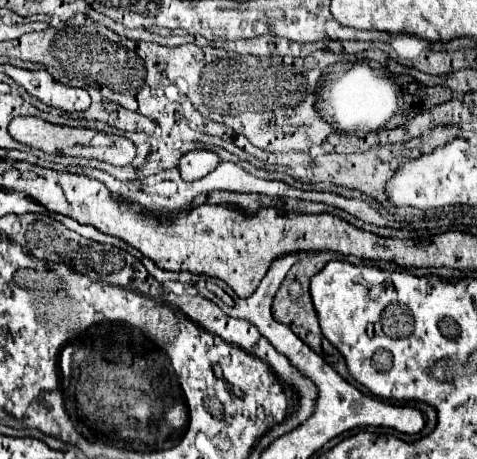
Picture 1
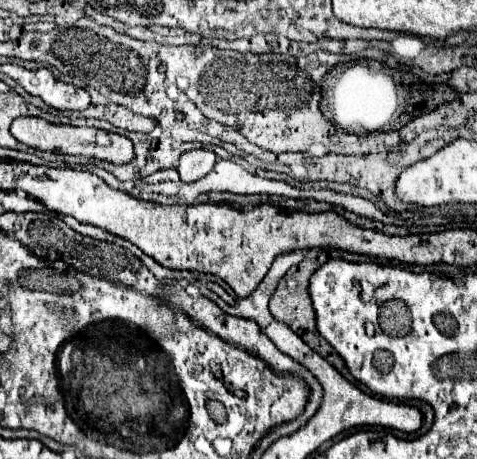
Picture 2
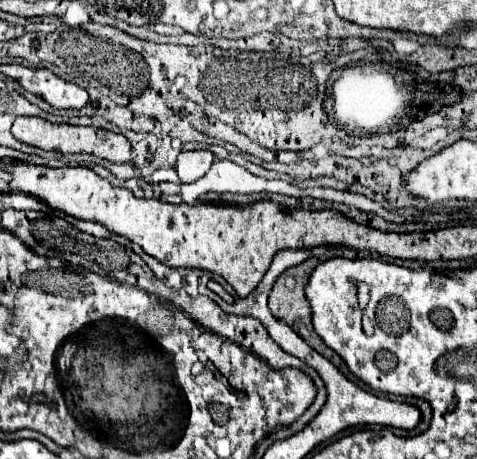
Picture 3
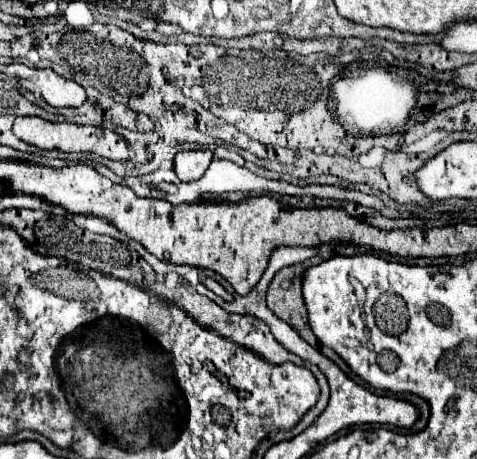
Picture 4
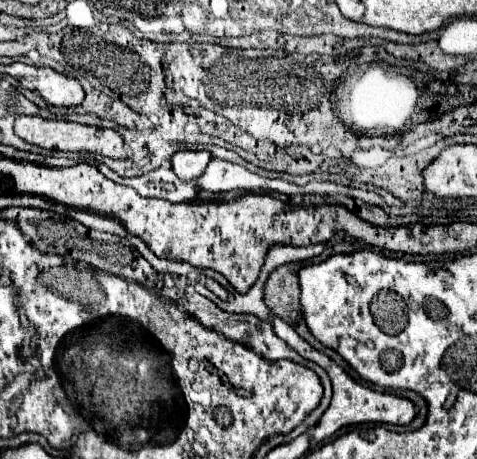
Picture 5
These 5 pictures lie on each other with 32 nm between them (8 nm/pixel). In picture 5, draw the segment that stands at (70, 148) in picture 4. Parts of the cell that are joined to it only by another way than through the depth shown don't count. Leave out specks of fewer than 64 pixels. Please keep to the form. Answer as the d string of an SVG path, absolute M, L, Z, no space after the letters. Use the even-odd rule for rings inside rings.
M20 116L16 120L14 132L26 142L36 144L40 148L56 148L56 150L66 150L66 152L86 150L86 152L96 152L96 154L110 156L110 158L126 158L122 136L108 128L86 126L86 124L76 124L76 122L56 122L56 120L46 120L40 116Z

